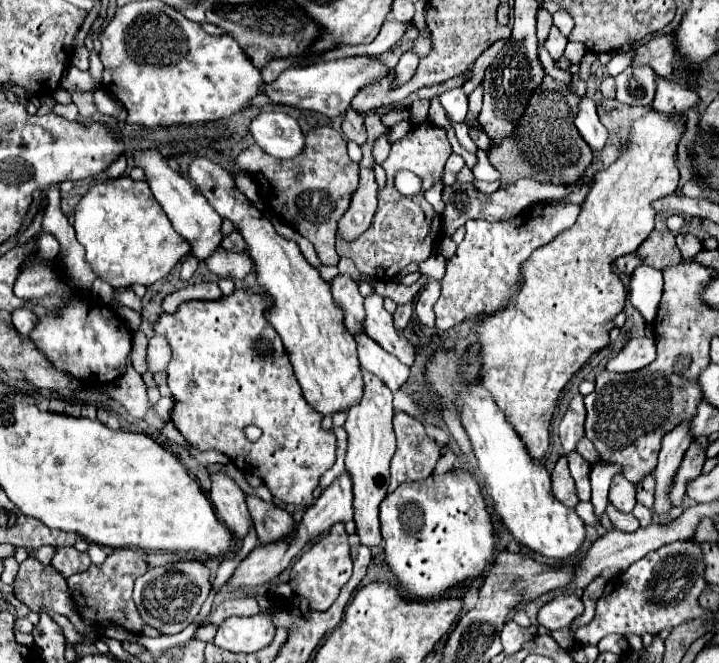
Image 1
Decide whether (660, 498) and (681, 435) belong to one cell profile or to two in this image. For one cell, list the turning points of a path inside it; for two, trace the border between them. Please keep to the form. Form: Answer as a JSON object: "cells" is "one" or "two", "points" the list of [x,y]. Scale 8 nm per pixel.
{"cells":"one","points":[[672,452]]}

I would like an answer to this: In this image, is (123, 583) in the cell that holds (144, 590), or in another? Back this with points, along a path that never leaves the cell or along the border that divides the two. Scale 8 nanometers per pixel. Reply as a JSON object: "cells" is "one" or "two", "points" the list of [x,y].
{"cells":"two","points":[[150,567],[144,575],[141,575],[135,581],[132,598],[143,621],[148,626],[161,631],[163,635]]}

